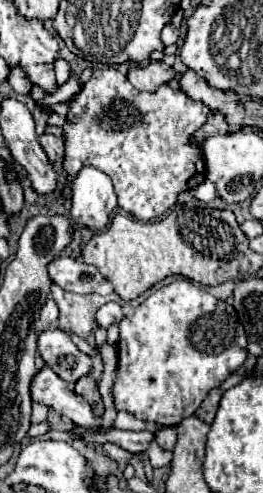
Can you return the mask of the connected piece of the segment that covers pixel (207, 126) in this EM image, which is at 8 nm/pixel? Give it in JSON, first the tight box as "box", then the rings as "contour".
{"box":[191,110,229,144],"contour":[[[211,110],[207,122],[205,122],[205,124],[191,136],[191,142],[201,144],[201,142],[207,140],[209,136],[215,136],[215,134],[227,134],[227,132],[229,132],[227,116],[225,116],[221,110]]]}

